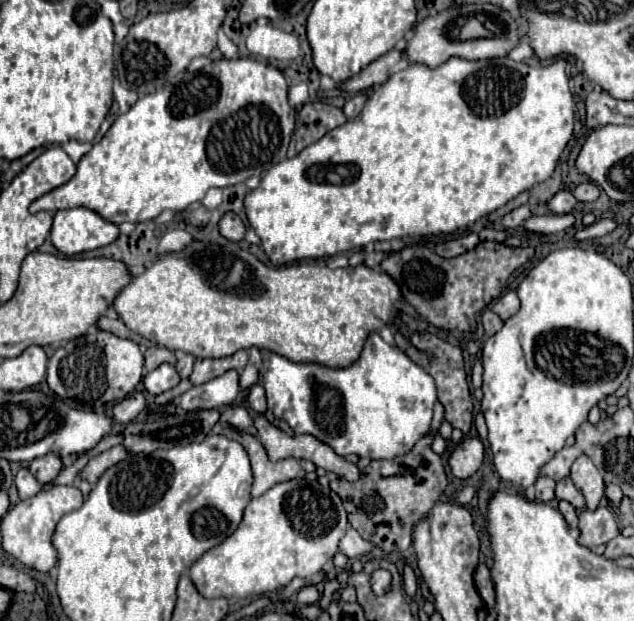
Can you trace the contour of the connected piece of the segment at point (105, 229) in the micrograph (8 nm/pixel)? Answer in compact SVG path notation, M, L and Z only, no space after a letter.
M85 207L63 209L53 217L51 243L59 253L67 257L105 247L117 237L119 229L113 223Z

